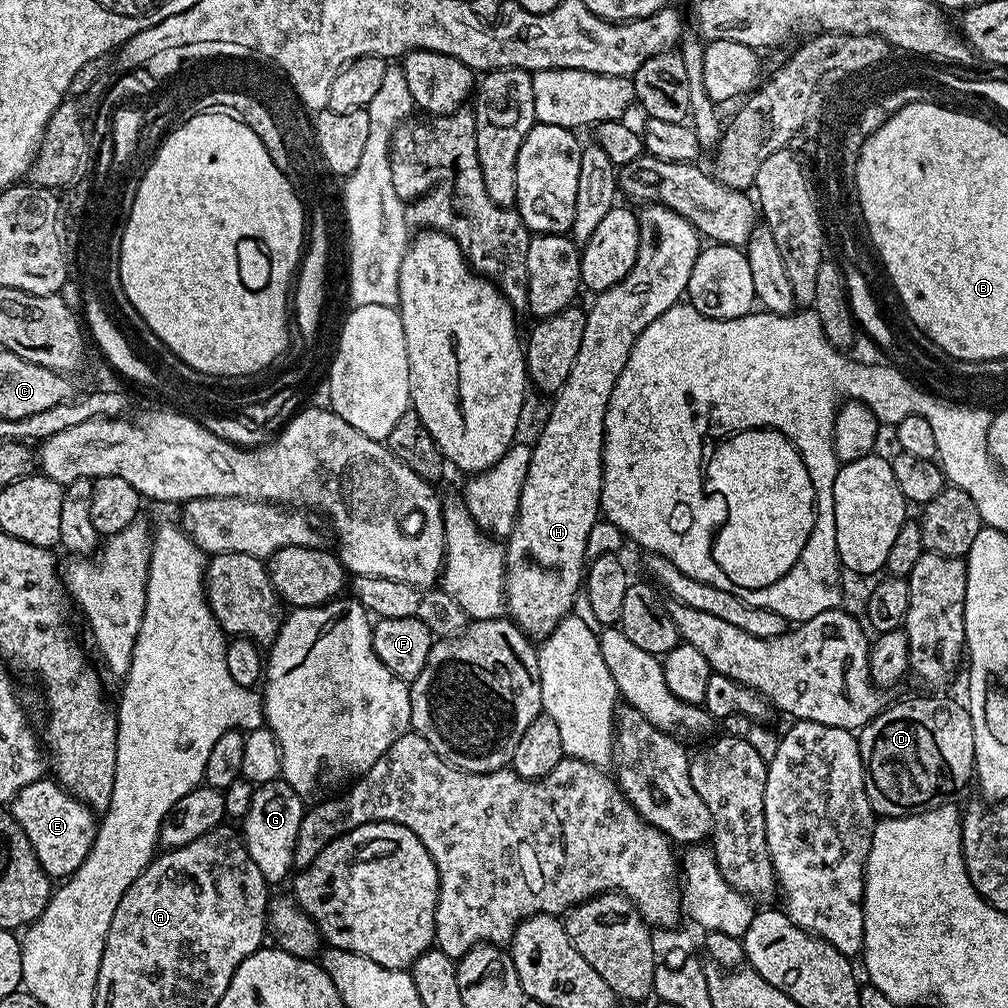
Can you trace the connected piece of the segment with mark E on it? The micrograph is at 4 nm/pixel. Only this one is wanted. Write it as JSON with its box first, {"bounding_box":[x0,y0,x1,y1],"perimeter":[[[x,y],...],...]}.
{"bounding_box":[10,779,98,878],"perimeter":[[[55,779],[32,782],[10,801],[12,817],[22,826],[42,870],[53,878],[67,878],[86,862],[96,840],[98,816],[87,804],[71,796]]]}

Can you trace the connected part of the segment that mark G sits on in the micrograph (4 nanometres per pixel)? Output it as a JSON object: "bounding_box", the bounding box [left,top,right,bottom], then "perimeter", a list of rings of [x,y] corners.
{"bounding_box":[242,778,306,886],"perimeter":[[[282,778],[266,782],[256,789],[250,802],[250,814],[246,814],[242,821],[242,835],[250,858],[254,858],[254,866],[262,870],[269,885],[276,886],[279,880],[287,878],[288,871],[293,871],[294,848],[305,811],[306,801]]]}

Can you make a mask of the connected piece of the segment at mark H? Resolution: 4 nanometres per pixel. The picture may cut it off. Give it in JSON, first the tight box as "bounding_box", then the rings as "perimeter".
{"bounding_box":[504,204,702,638],"perimeter":[[[650,204],[641,207],[638,215],[640,218],[638,258],[634,258],[634,266],[630,266],[630,274],[626,274],[626,278],[622,278],[614,286],[606,289],[605,292],[599,293],[593,299],[596,301],[593,302],[592,308],[589,307],[587,309],[586,330],[582,330],[582,346],[578,346],[578,358],[574,358],[574,367],[570,369],[570,378],[566,378],[566,382],[561,386],[560,391],[555,393],[553,400],[556,401],[553,402],[552,409],[548,412],[548,421],[545,422],[544,429],[540,432],[540,437],[531,445],[532,457],[530,458],[530,468],[522,485],[516,524],[511,534],[506,537],[506,551],[504,553],[504,599],[506,601],[506,612],[514,623],[532,638],[549,636],[560,625],[561,620],[573,611],[576,597],[581,595],[586,575],[586,561],[589,559],[588,536],[591,534],[591,528],[595,526],[602,512],[600,491],[604,485],[604,419],[606,418],[606,410],[610,402],[610,394],[614,390],[618,374],[622,374],[622,366],[626,366],[626,358],[630,358],[630,350],[634,346],[638,334],[642,334],[642,330],[646,330],[646,326],[650,326],[650,322],[654,322],[654,318],[666,314],[666,310],[670,310],[676,304],[681,303],[682,297],[688,291],[688,283],[690,282],[690,274],[694,270],[694,262],[700,257],[702,251],[702,237],[700,233],[696,231],[696,227],[690,221],[682,218],[682,214],[678,214],[661,204]]]}

